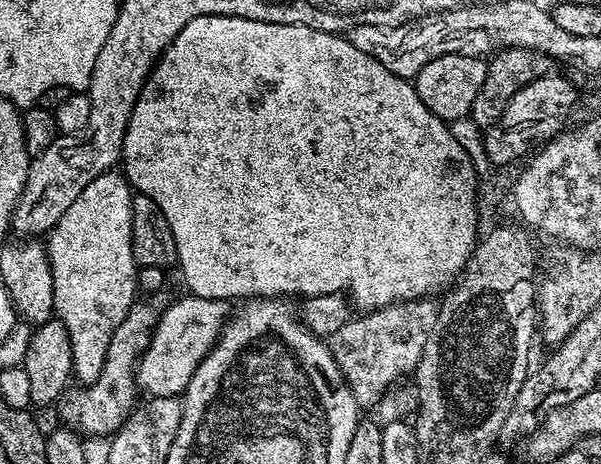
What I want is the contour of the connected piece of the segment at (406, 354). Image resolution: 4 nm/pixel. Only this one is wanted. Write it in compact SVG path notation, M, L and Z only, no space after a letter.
M432 298L400 301L384 308L373 309L362 314L358 320L349 319L341 329L328 337L328 345L335 361L338 362L343 376L347 379L354 394L357 407L361 409L377 407L389 393L388 388L404 373L413 373L428 342L433 334L438 316L439 303Z

